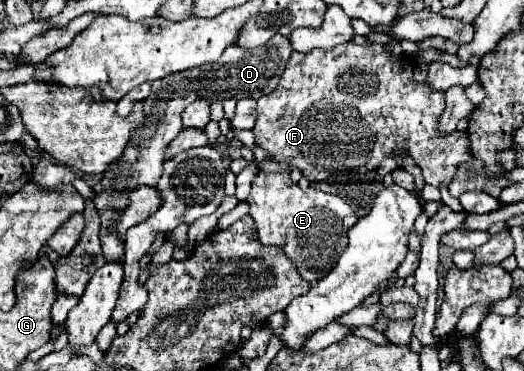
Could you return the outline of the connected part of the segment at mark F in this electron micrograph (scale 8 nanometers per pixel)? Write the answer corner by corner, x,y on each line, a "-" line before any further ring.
354,41
346,43
346,45
338,45
330,51
324,51
324,49
314,49
310,53
294,53
288,63
286,63
286,69
280,77
280,83
274,91
270,91
270,95
264,95
262,99
258,99
258,119
256,119
256,127
252,129
254,133
254,139
256,139
256,145
262,147
264,151
270,153
272,161
274,163
284,163
284,165
294,165
302,171
304,177
308,177
310,181
322,181
322,179
330,179
334,175
340,175
344,171
358,171
358,173
366,173
366,171
372,171
380,165
382,157
384,155
396,155
396,153
410,153
416,161
416,165
422,169
422,175
426,179
428,185
434,185
438,187
440,183
450,183
454,173
456,173
456,167
470,159
470,141
468,141
468,135
466,131
454,131
446,137
438,135
438,121
440,121
440,115
442,115
442,109
444,109
444,93
438,93
438,91
432,91
428,89
426,85
422,83
414,83
412,81
412,67
414,67
414,61
412,59
394,59
392,53
382,47
382,45
372,45
372,47
360,47
356,45

